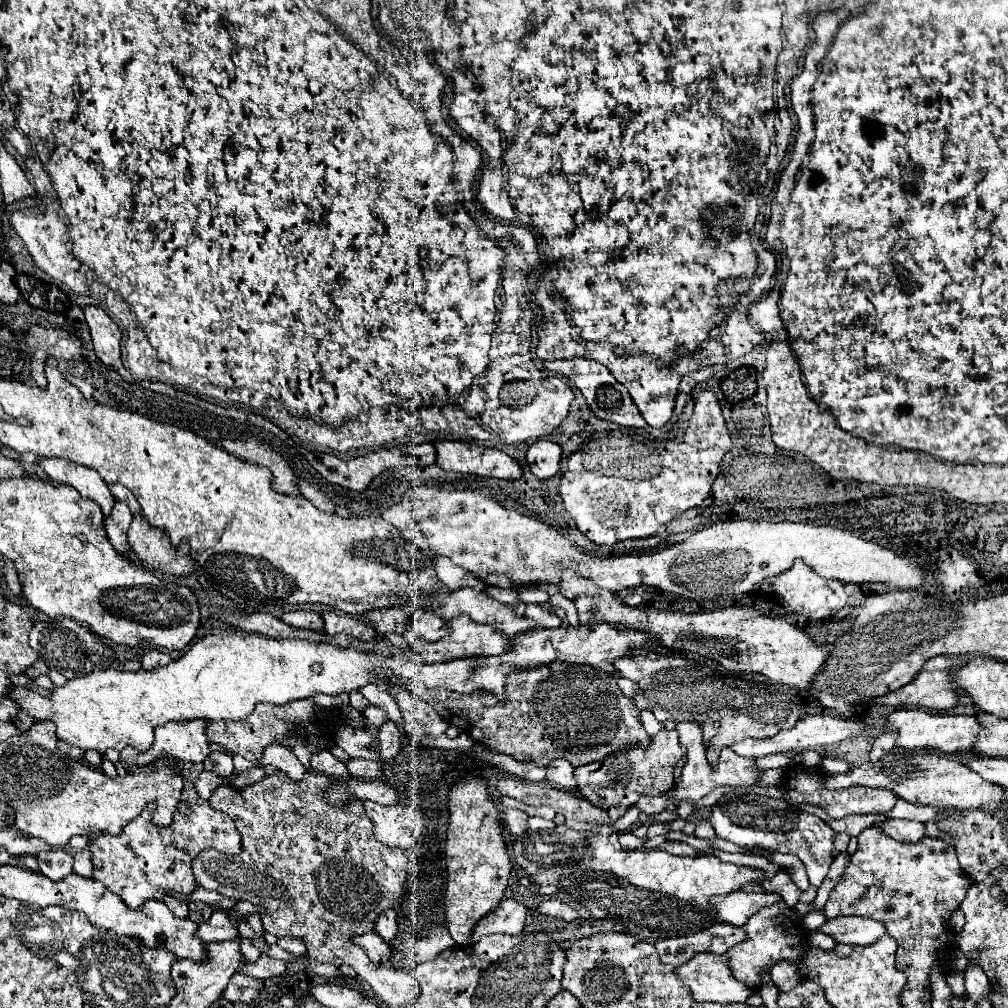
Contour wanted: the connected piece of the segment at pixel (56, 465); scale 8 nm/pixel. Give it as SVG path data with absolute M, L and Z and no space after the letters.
M39 458L37 464L45 470L45 474L53 480L53 482L63 482L67 486L73 486L81 498L91 498L95 500L103 514L109 516L111 508L113 508L113 496L107 488L107 484L103 482L103 478L85 466L79 466L71 460L65 458Z

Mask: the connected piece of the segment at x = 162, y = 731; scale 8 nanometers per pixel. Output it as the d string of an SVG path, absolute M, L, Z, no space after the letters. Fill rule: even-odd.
M181 720L155 728L155 742L147 752L133 748L121 750L121 764L147 766L157 758L173 756L183 762L203 762L209 756L209 740L205 738L207 720Z

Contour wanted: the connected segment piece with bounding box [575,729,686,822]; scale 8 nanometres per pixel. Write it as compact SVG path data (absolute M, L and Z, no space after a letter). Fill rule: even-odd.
M662 729L659 734L653 736L649 748L625 748L611 756L607 756L601 762L585 764L581 768L575 768L577 778L577 790L583 798L587 798L591 804L605 810L611 820L619 820L629 806L633 806L641 796L659 796L673 788L675 778L673 770L681 756L686 755L685 748L679 744L678 733L674 730Z

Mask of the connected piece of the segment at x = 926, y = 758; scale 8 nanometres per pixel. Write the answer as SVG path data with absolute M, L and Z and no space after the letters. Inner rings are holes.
M893 748L887 756L883 756L879 762L867 762L861 766L853 766L847 774L825 774L821 778L821 784L829 790L845 790L849 786L861 784L871 788L885 788L893 790L899 798L907 800L909 804L921 804L921 806L953 806L963 810L989 810L993 812L1001 798L1007 796L1007 790L985 782L977 772L973 772L969 766L949 760L947 756L937 756L937 752L909 752L903 748Z

